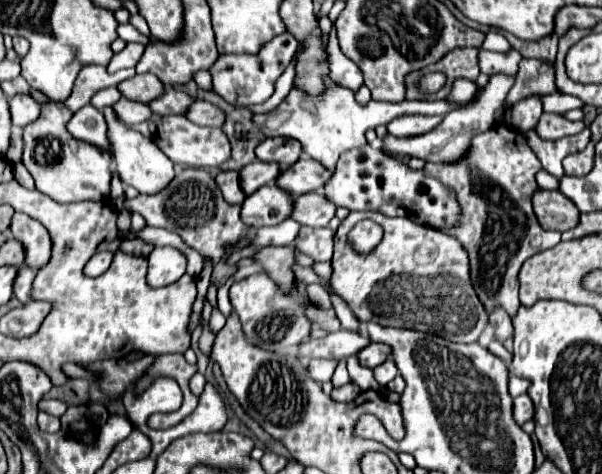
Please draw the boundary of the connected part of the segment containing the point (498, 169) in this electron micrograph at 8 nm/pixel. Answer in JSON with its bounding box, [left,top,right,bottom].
[424,122,560,316]

